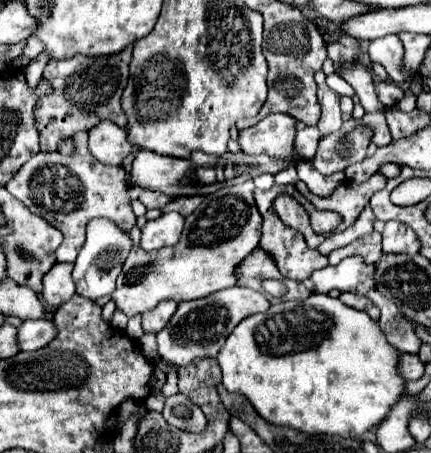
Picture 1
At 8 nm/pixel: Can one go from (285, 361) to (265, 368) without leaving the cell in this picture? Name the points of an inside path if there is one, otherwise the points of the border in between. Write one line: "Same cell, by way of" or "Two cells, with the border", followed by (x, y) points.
Same cell, by way of (275, 369)

